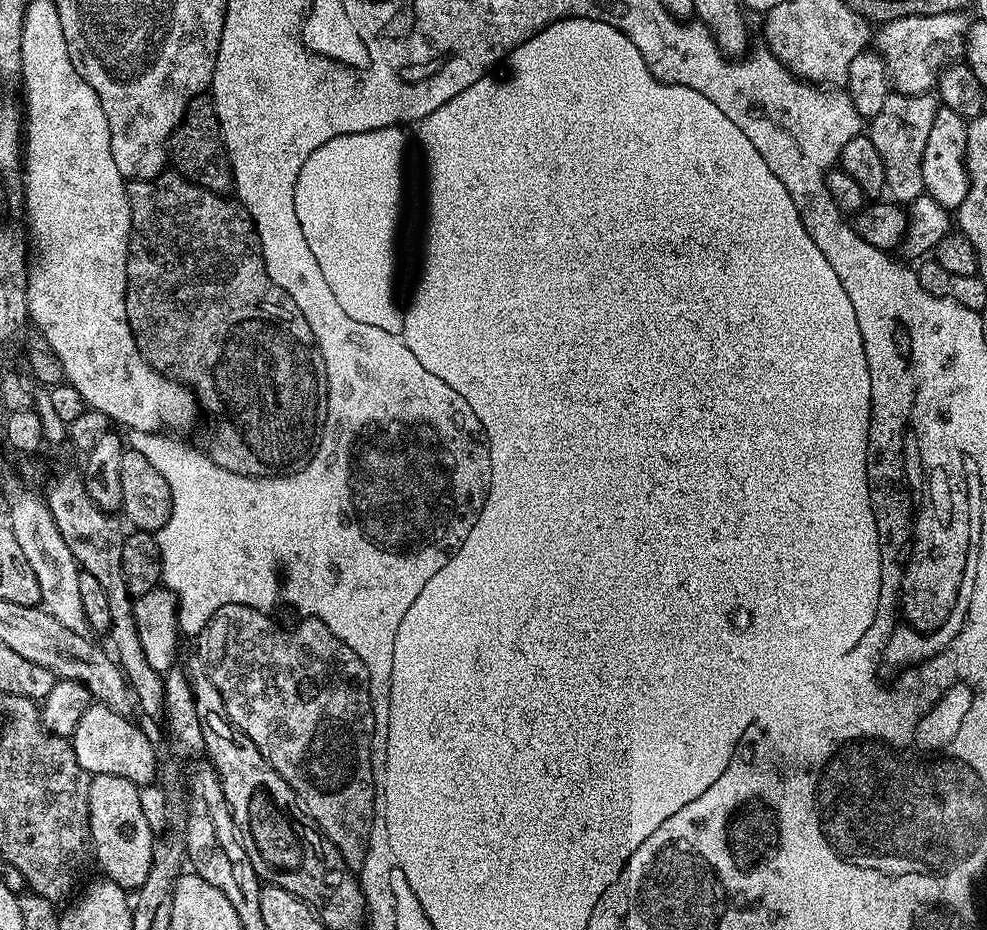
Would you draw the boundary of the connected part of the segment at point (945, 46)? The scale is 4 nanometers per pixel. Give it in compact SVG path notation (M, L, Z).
M964 12L907 16L885 20L874 32L874 48L888 68L891 87L899 95L931 93L937 87L945 67L964 55L964 35L968 33L969 17Z

